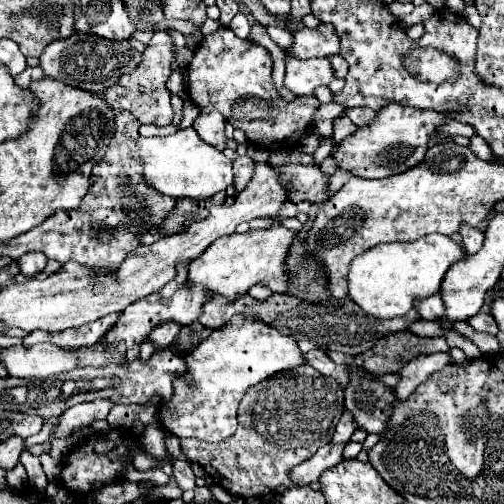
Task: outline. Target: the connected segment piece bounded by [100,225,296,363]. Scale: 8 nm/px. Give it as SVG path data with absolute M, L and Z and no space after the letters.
M274 225L270 229L248 231L244 235L232 233L226 237L216 239L200 257L190 261L186 285L180 285L176 293L168 299L162 299L160 293L148 295L132 305L128 305L120 315L116 325L100 339L100 343L126 343L126 359L124 363L132 363L140 355L140 343L150 335L150 331L164 323L174 321L180 325L192 325L202 315L202 305L206 303L208 295L224 295L230 301L236 301L240 295L246 295L252 285L266 285L274 293L284 293L288 287L288 277L284 271L284 259L288 255L290 243L294 239L294 231Z

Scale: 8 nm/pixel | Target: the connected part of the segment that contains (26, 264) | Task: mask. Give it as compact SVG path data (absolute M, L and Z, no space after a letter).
M26 253L26 255L22 255L22 257L20 257L16 263L20 265L20 271L22 271L24 275L34 277L36 273L40 273L40 271L44 269L44 265L46 265L46 255Z

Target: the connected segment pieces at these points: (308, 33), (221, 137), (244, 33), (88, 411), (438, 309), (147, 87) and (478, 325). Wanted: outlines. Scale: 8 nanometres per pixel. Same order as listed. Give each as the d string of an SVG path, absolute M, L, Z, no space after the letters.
M318 25L314 29L300 27L292 33L294 43L286 49L286 55L298 59L312 59L312 57L330 57L338 53L338 35L334 35L334 27Z
M210 111L210 113L200 113L196 117L196 121L192 123L192 127L196 129L196 133L200 135L202 141L206 141L208 145L214 145L218 147L220 151L224 149L224 141L226 141L226 135L224 135L224 119L222 115L218 115L218 111Z
M238 13L238 15L232 19L230 29L232 29L238 37L248 37L248 33L250 33L250 23L246 21L246 15L244 15L244 13Z
M98 399L98 401L92 401L92 403L74 405L74 407L66 409L60 415L56 427L50 431L50 437L56 437L56 439L70 437L70 435L74 435L76 429L92 425L94 421L106 419L110 407L112 407L112 403L106 403L106 399Z
M430 295L430 299L428 297L426 299L416 299L414 301L414 311L424 321L436 321L436 319L440 319L440 315L444 311L444 303L442 303L440 295Z
M156 31L152 41L146 45L142 53L142 61L132 73L126 73L118 79L116 85L108 87L102 93L102 99L112 107L112 109L128 109L134 113L134 117L140 123L152 123L152 125L170 125L172 123L172 105L170 105L170 95L164 87L168 81L172 69L170 63L174 61L174 43L164 31Z
M478 313L474 317L468 319L468 325L474 329L474 331L480 331L480 333L488 333L488 335L496 335L498 333L498 325L494 323L494 317L490 313Z

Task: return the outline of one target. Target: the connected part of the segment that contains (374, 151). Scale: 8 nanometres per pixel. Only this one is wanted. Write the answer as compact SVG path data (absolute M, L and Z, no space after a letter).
M388 103L376 113L376 117L368 125L358 127L344 141L336 143L334 161L338 169L346 169L360 179L384 179L390 175L404 173L424 159L430 133L434 133L436 127L446 123L448 119L452 117L436 113L434 110L421 110Z

